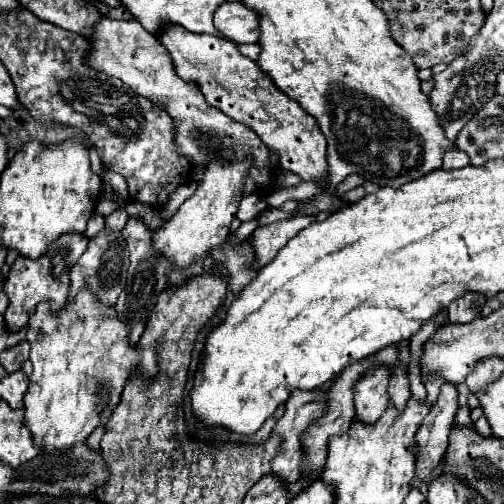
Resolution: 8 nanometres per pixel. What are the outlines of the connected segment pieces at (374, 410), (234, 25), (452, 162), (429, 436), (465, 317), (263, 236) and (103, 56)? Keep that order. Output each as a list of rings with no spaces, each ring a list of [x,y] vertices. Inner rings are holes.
[[[386,365],[374,367],[362,375],[354,385],[354,407],[356,417],[362,423],[374,423],[382,417],[388,407],[388,381],[390,369]]]
[[[222,3],[214,13],[214,27],[220,31],[222,37],[228,41],[242,45],[242,43],[256,43],[260,29],[258,29],[258,15],[238,3]]]
[[[450,149],[442,157],[442,169],[446,169],[446,171],[450,171],[450,169],[462,169],[466,165],[470,165],[470,159],[468,159],[466,153],[462,153],[458,149]]]
[[[444,383],[440,397],[434,403],[424,425],[416,433],[420,451],[416,455],[416,477],[430,477],[448,447],[448,435],[458,409],[458,389],[452,383]]]
[[[464,293],[462,299],[456,299],[448,307],[448,321],[450,323],[470,323],[484,307],[482,295],[478,293]]]
[[[294,215],[286,221],[276,221],[270,225],[262,225],[252,233],[252,243],[256,249],[256,263],[254,269],[260,269],[274,261],[278,251],[294,237],[298,231],[306,229],[310,223],[314,223],[314,215]]]
[[[102,17],[96,25],[92,35],[88,37],[90,51],[86,53],[86,65],[102,71],[110,77],[122,79],[130,89],[138,95],[150,99],[154,105],[162,107],[174,119],[174,133],[176,133],[176,147],[178,151],[198,163],[206,165],[210,159],[244,159],[252,155],[254,163],[250,167],[250,175],[246,177],[246,191],[254,193],[258,189],[266,189],[270,183],[268,171],[268,147],[260,141],[260,137],[246,125],[230,119],[216,107],[210,107],[194,83],[182,81],[172,65],[168,51],[158,43],[158,39],[148,33],[138,21],[114,21],[110,17]]]

